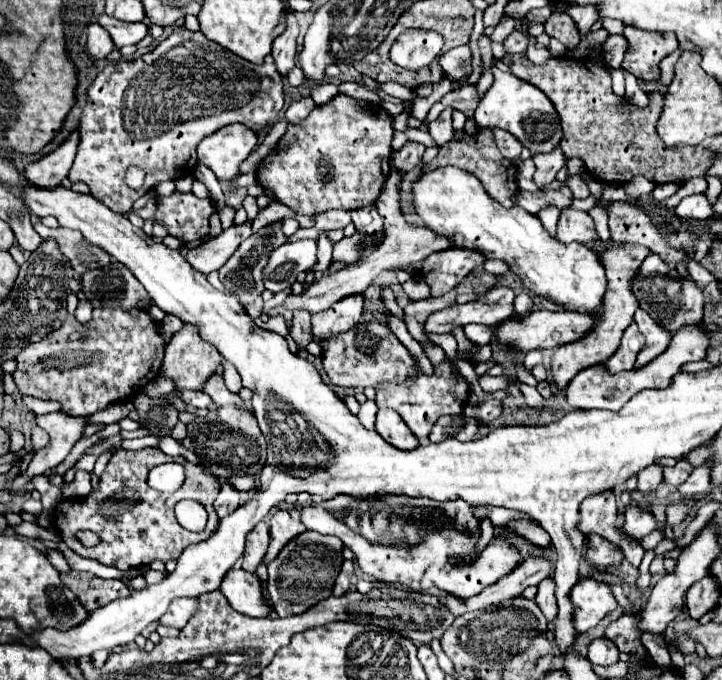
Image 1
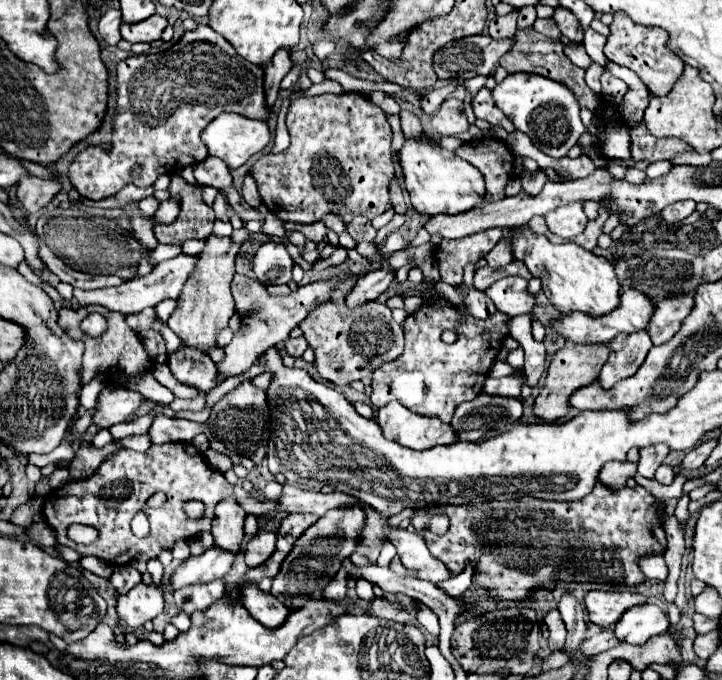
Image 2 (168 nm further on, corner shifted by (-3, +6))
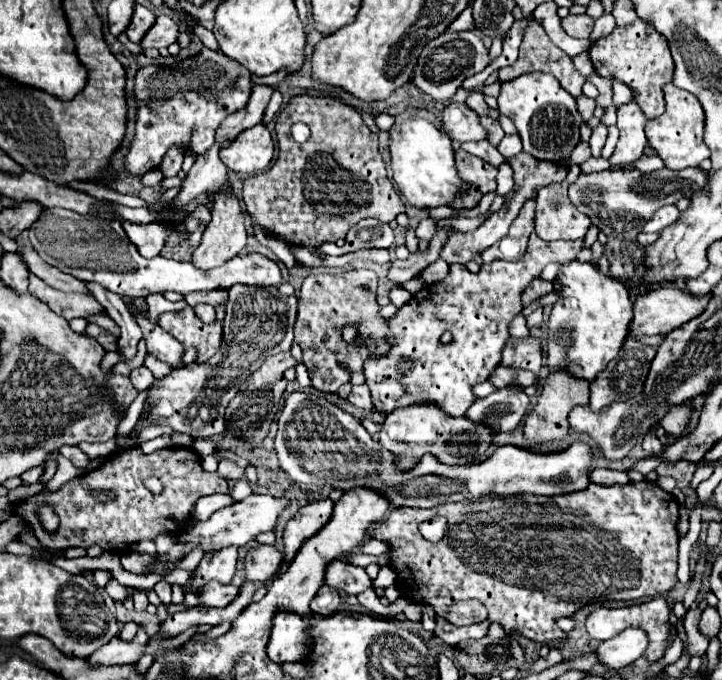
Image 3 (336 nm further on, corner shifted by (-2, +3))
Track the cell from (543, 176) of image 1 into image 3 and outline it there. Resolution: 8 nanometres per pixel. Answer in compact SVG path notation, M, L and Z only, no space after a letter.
M535 199L525 201L521 213L517 215L517 219L509 227L509 233L503 239L499 239L493 247L489 247L481 253L483 263L491 263L497 259L503 259L503 261L521 259L521 255L525 253L529 235L535 227L535 205L537 205Z

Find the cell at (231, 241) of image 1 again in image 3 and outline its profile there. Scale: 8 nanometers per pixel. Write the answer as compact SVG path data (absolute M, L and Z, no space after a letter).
M35 275L29 277L29 291L37 297L41 297L41 301L49 303L49 307L65 317L65 319L73 319L73 317L91 317L91 315L105 315L105 307L93 299L93 295L85 295L85 293L65 293L65 291L57 291L49 285L45 285L41 279L37 279Z

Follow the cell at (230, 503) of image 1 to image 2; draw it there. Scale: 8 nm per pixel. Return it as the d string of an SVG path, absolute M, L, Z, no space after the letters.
M230 498L216 506L216 516L212 520L212 536L218 548L238 552L244 538L244 518L246 512Z

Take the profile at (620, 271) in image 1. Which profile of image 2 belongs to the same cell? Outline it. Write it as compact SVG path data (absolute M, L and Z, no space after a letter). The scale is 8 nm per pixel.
M572 344L572 346L564 346L562 350L558 350L552 356L552 362L548 366L544 388L540 390L540 394L534 400L532 414L538 420L542 420L542 422L558 422L558 420L562 420L568 414L568 398L578 388L584 388L584 386L596 382L606 360L608 360L608 346L598 346L598 344L596 346L580 346L580 344Z

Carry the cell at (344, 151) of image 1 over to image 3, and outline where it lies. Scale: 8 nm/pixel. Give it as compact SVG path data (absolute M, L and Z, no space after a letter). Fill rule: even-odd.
M295 95L275 117L277 125L277 143L279 143L279 157L275 165L255 177L247 177L243 181L243 203L253 219L263 225L267 231L275 233L277 237L285 239L293 245L317 247L323 241L337 241L347 235L347 231L365 217L379 219L383 223L393 221L399 213L405 211L405 203L397 195L393 183L389 181L383 157L379 153L377 135L369 131L363 123L361 115L341 103L339 99L331 97L309 97L309 95ZM293 123L305 123L311 129L311 137L305 143L297 143L291 135Z

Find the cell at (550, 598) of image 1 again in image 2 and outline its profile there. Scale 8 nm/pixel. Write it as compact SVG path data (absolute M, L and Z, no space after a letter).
M552 610L546 616L546 626L548 626L548 632L550 632L550 638L548 638L550 650L552 652L562 650L562 644L566 642L566 624L562 624L562 618L560 618L558 610Z

